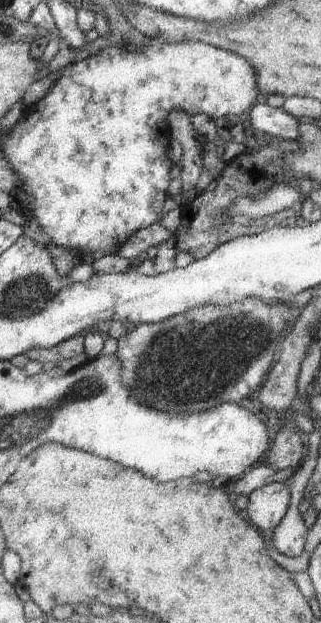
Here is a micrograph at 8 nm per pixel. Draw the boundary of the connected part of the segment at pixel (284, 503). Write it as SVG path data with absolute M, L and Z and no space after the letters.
M269 483L247 495L245 514L255 529L273 530L288 509L290 492L284 483Z

